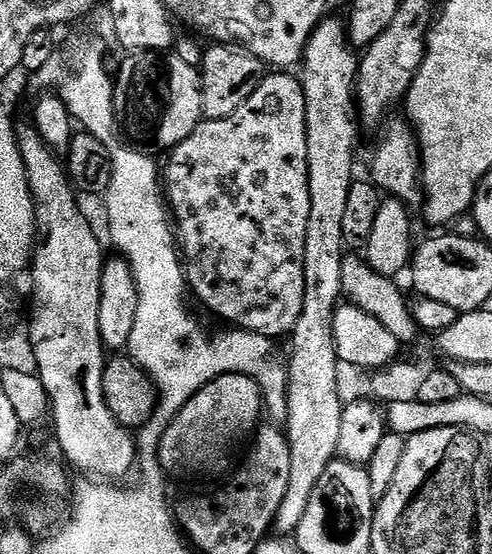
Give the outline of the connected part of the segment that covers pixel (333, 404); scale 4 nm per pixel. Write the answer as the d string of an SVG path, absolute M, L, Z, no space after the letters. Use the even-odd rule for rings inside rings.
M330 16L323 19L319 25L317 25L315 32L307 40L307 44L305 45L305 57L299 66L301 87L303 88L303 96L305 97L305 103L307 104L307 164L309 165L311 216L307 216L307 244L305 245L305 255L303 256L303 312L299 316L299 320L295 320L295 328L291 335L291 341L293 341L293 355L291 355L290 358L287 358L289 391L287 392L287 420L283 424L283 429L285 433L289 435L289 447L291 448L291 484L287 484L287 496L283 496L283 504L279 504L279 510L275 521L276 533L281 536L286 536L285 534L289 534L289 536L296 535L297 529L299 528L299 520L303 520L303 512L307 510L307 504L311 500L311 492L315 492L315 484L319 480L319 476L323 476L327 464L331 464L337 458L339 424L343 420L343 416L341 415L343 397L341 398L341 386L337 383L337 369L339 369L339 363L337 360L337 349L335 348L333 317L335 316L338 306L342 305L343 302L343 295L341 292L343 286L342 260L347 250L345 241L343 240L343 215L347 204L347 192L351 192L351 184L355 180L355 174L353 174L353 149L357 146L357 121L359 118L357 107L355 105L355 87L357 85L359 58L356 53L354 55L353 53L355 53L355 50L351 45L351 38L347 33L346 23L342 21L342 19L340 22L340 20L337 19L337 16Z

